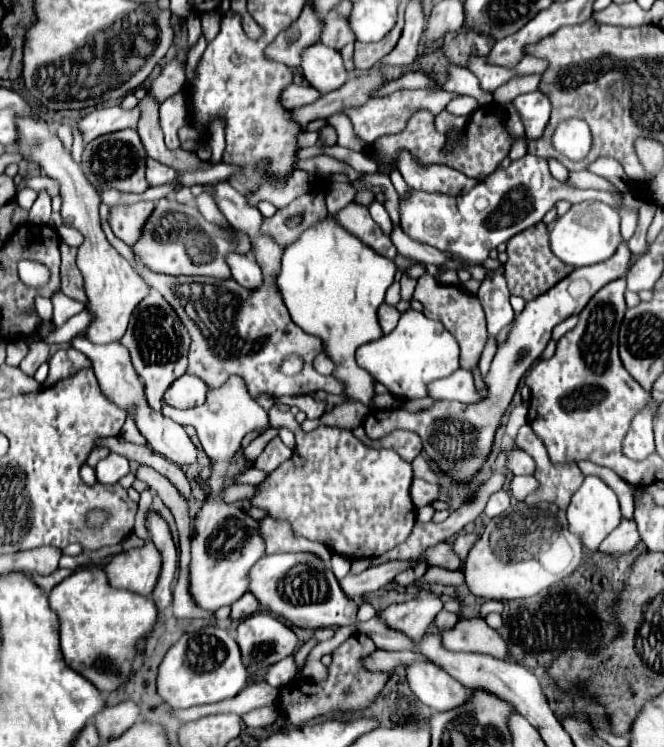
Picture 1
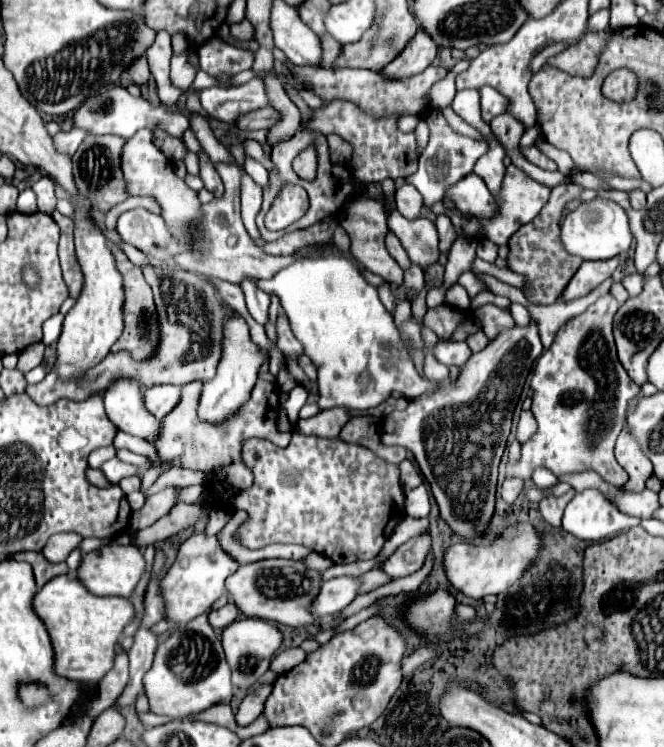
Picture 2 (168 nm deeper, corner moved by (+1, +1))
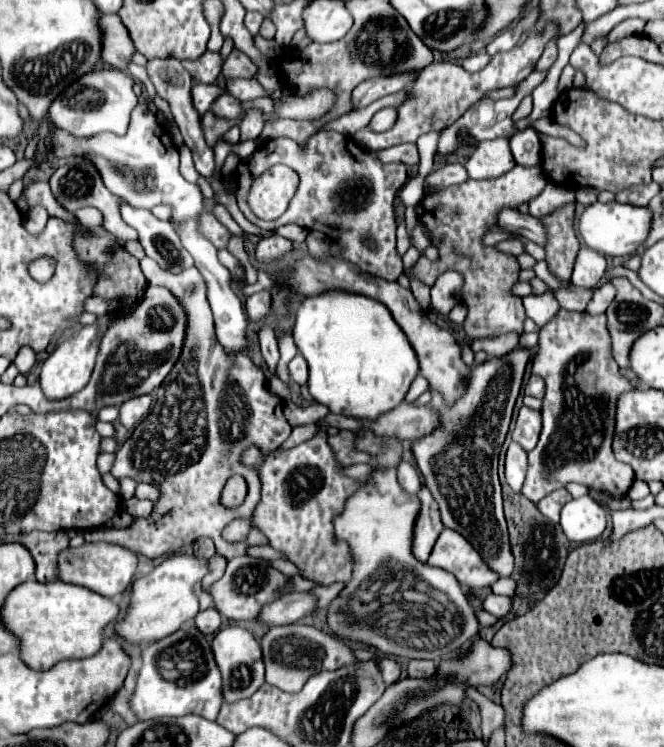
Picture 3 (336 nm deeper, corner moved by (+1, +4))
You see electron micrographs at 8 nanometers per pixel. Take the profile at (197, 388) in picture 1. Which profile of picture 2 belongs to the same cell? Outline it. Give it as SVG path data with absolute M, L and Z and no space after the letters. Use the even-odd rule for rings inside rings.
M157 385L145 391L145 409L153 413L157 419L165 417L179 401L179 387L177 385Z

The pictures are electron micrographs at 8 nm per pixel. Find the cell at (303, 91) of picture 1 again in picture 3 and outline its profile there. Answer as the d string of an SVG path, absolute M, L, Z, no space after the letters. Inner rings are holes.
M195 84L193 86L193 104L197 106L197 112L199 114L209 112L213 102L225 92L227 92L227 88L221 88L217 84Z

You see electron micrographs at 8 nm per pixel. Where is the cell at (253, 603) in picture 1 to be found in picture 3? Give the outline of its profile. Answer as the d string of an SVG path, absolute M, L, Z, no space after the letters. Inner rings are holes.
M207 608L207 610L201 610L201 612L197 614L195 624L199 626L199 630L201 630L203 634L215 634L215 632L221 628L223 620L221 620L221 614L219 614L217 608Z

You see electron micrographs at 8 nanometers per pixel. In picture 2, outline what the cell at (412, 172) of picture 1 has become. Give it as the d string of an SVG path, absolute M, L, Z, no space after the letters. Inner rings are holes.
M469 173L451 189L447 189L445 197L451 197L461 213L469 213L481 219L489 219L499 213L499 207L489 193L485 181L475 173Z

